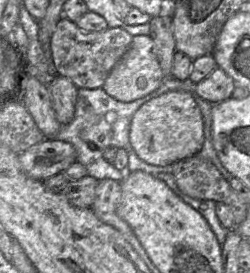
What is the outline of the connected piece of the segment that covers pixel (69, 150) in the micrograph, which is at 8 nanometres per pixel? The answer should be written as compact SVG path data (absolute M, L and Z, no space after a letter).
M44 139L42 142L18 154L23 172L30 178L44 181L64 172L76 162L77 154L72 144L58 139Z

